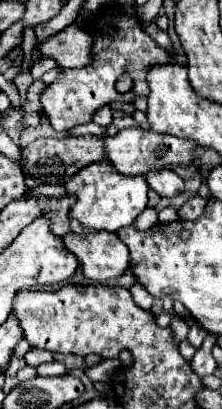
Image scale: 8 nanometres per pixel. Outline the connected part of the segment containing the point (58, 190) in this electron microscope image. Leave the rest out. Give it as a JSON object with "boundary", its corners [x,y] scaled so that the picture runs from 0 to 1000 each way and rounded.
{"boundary":[[[203,450],[180,452],[144,465],[126,465],[126,469],[104,479],[117,482],[126,474],[144,474],[144,479],[234,479],[248,484],[279,484],[279,479],[297,477],[297,460],[288,452],[230,452]]]}

